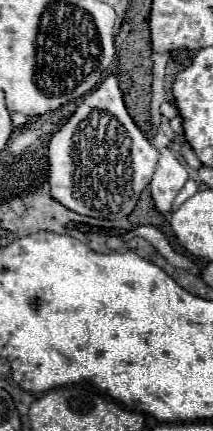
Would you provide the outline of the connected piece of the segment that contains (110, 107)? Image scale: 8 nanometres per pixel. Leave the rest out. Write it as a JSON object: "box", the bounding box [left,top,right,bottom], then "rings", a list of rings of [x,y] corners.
{"box":[49,75,159,219],"rings":[[[107,75],[103,83],[91,91],[75,109],[71,117],[51,135],[49,139],[49,185],[51,195],[65,207],[69,207],[75,213],[87,215],[87,217],[111,217],[121,219],[127,217],[133,207],[139,201],[141,191],[149,185],[159,151],[145,139],[141,129],[133,123],[131,115],[125,109],[123,95],[117,85],[115,75]]]}

